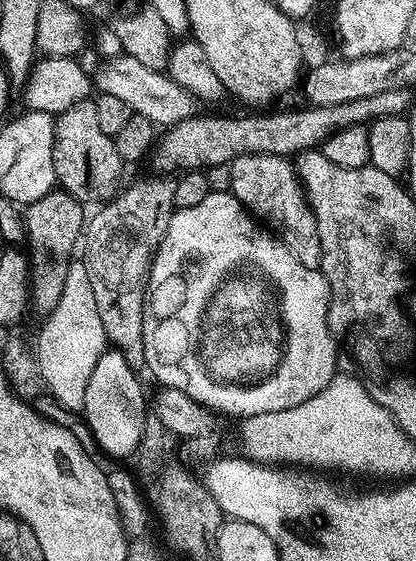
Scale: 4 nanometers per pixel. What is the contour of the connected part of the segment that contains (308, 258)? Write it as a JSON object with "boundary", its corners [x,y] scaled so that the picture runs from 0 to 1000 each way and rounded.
{"boundary":[[[591,273],[582,280],[565,280],[550,292],[558,305],[558,333],[553,342],[563,353],[587,367],[642,410],[656,412],[668,428],[678,430],[731,476],[764,480],[774,471],[774,435],[769,412],[760,408],[760,383],[745,367],[745,355],[736,339],[716,321],[716,303],[690,282],[666,280],[644,273]]]}

